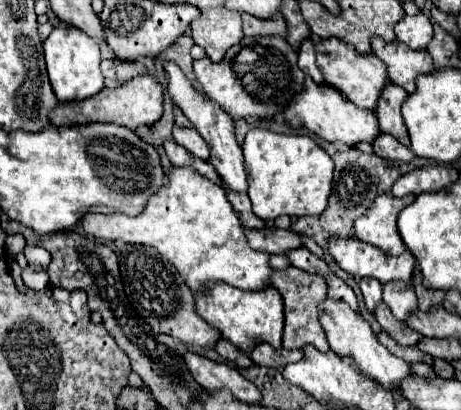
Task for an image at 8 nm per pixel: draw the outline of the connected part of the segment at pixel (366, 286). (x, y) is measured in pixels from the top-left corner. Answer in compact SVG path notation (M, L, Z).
M363 280L363 282L359 282L359 288L361 288L361 292L363 292L367 310L369 310L369 312L375 312L377 304L383 302L383 298L381 298L383 286L381 286L377 280Z

